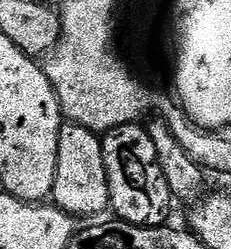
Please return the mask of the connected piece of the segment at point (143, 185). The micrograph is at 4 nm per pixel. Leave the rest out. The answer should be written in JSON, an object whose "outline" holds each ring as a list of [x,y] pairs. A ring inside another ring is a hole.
{"outline":[[[139,122],[116,127],[103,136],[104,164],[110,197],[111,210],[116,210],[117,220],[132,223],[135,227],[163,227],[169,222],[174,200],[166,177],[158,165],[158,153],[150,137],[147,126]],[[141,126],[141,127],[140,127]]]}

